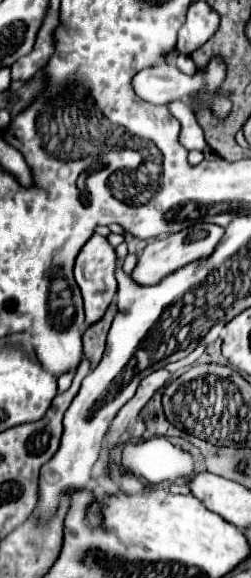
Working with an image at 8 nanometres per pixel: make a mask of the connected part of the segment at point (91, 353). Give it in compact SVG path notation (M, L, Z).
M116 302L110 304L110 308L106 310L106 316L102 316L102 320L98 320L98 324L92 324L86 328L84 332L84 358L90 360L90 366L98 366L98 360L104 354L104 344L106 344L106 334L110 328L112 318L116 316Z

